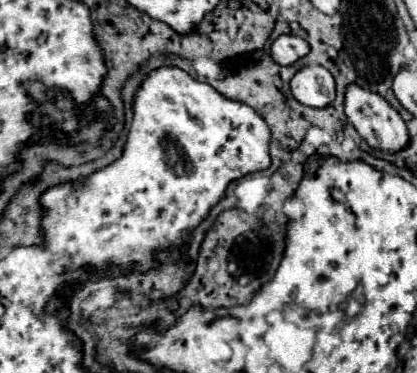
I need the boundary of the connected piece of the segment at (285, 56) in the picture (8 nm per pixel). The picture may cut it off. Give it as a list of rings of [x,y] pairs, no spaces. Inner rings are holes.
[[[293,34],[279,36],[271,46],[271,56],[277,64],[289,66],[295,64],[299,58],[309,54],[309,44],[303,38],[297,38]]]

